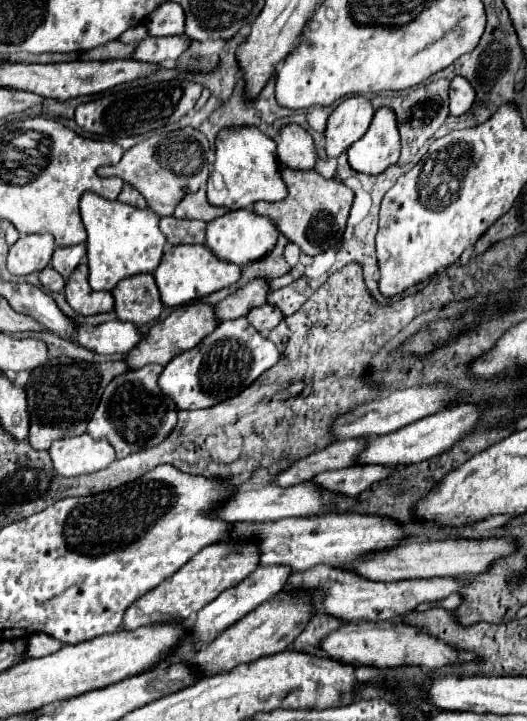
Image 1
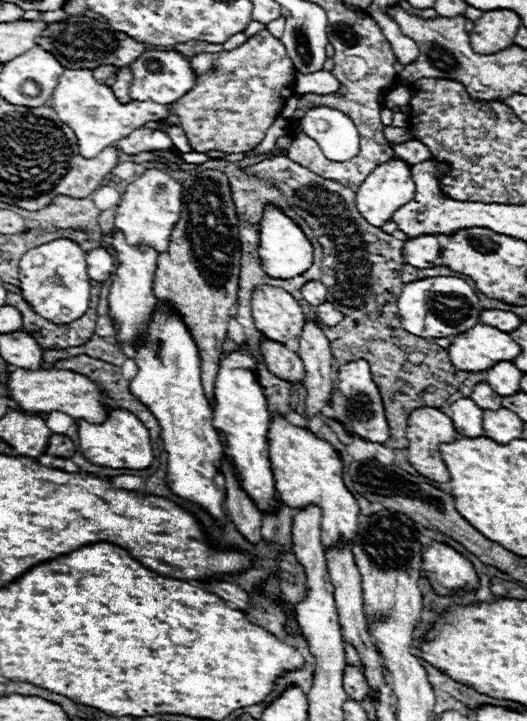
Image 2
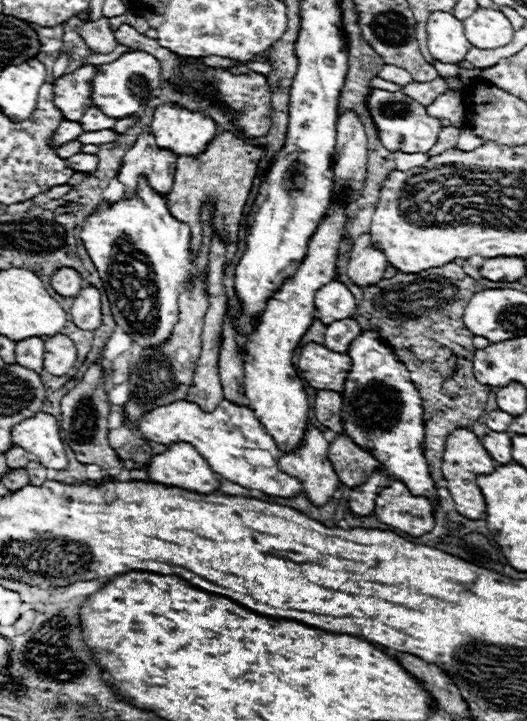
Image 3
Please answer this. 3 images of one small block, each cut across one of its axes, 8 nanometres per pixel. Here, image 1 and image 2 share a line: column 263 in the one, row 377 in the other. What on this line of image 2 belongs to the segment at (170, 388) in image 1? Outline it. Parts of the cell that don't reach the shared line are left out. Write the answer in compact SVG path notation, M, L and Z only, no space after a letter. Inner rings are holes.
M352 360L338 368L336 388L330 396L330 408L334 412L334 420L338 420L352 436L364 438L374 444L382 444L390 438L390 426L386 420L382 394L372 378L370 364L366 360Z

